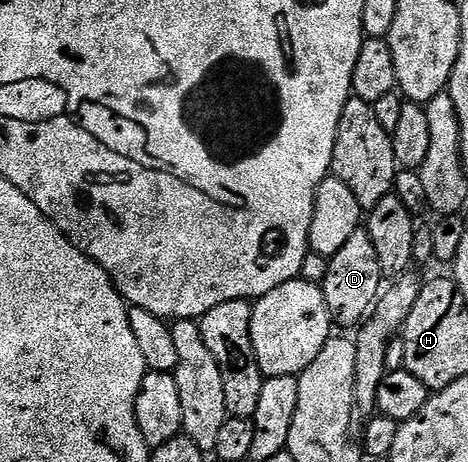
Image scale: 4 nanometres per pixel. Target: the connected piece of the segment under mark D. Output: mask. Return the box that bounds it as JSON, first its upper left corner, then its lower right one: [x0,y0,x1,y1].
[322,229,382,327]

